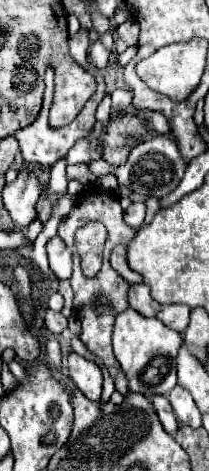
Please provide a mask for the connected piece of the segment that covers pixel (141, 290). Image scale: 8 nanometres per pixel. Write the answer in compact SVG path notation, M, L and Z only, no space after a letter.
M134 284L128 290L128 300L130 300L130 308L134 308L136 312L140 312L142 316L156 316L158 310L162 308L152 296L150 296L150 288L146 284Z

